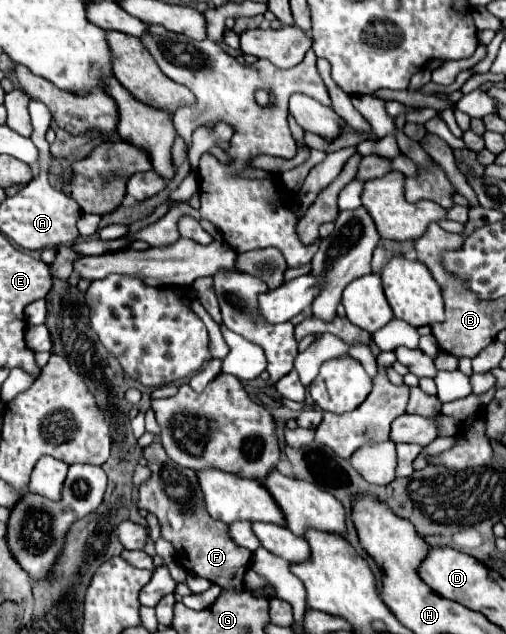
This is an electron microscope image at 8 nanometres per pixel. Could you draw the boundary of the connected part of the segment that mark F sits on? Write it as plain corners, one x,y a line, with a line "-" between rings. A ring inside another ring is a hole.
159,441
145,447
143,457
153,473
139,487
139,509
155,513
163,539
175,545
175,561
189,573
219,585
223,591
243,591
243,575
249,569
253,553
239,547
231,535
227,535
225,523
207,515
207,509
203,507
203,491
199,491
199,481
195,479
197,473
171,461

